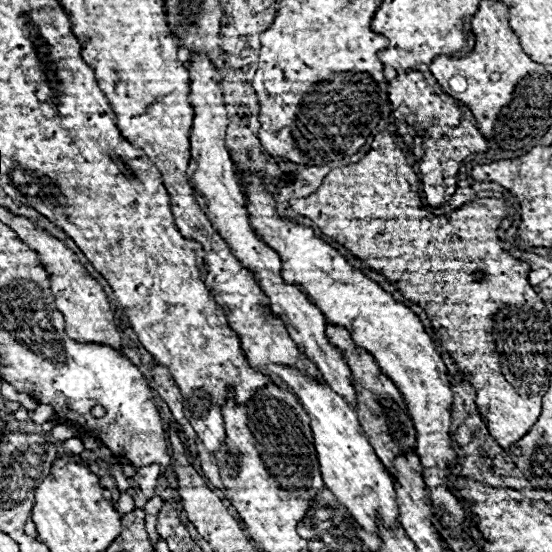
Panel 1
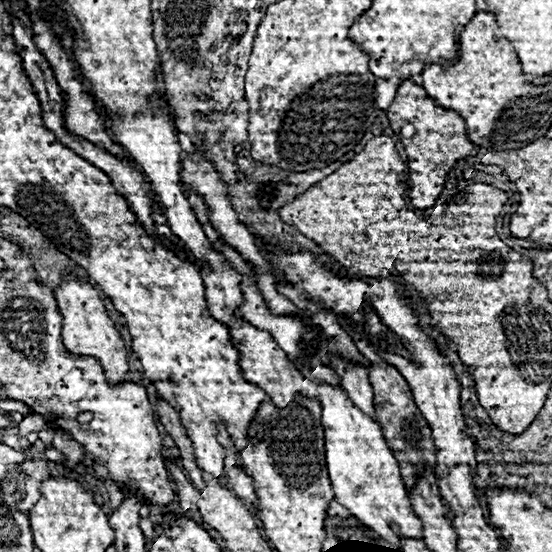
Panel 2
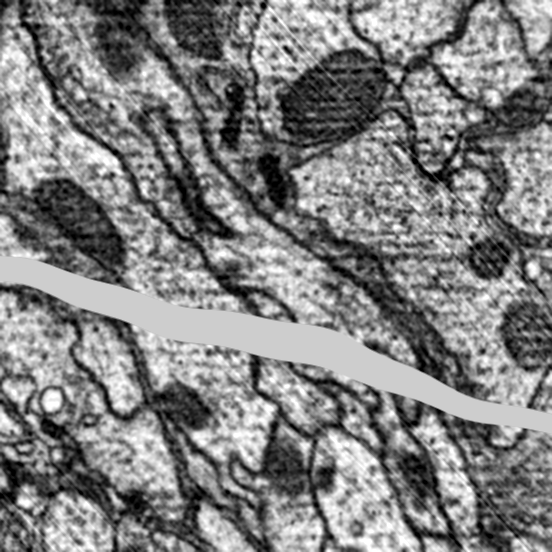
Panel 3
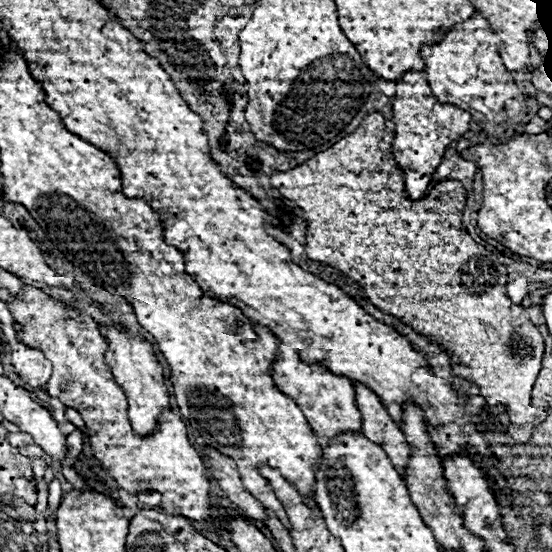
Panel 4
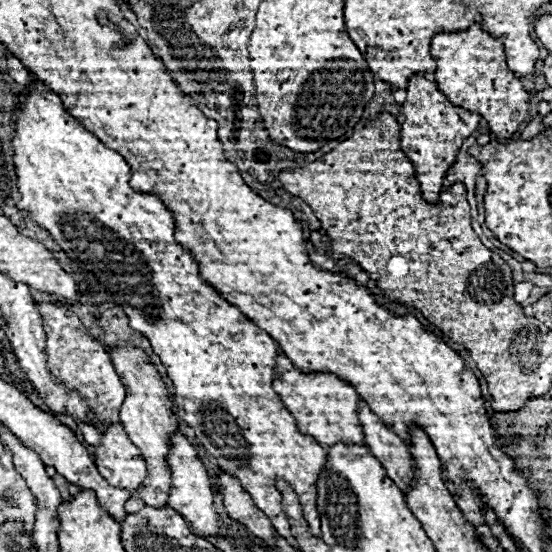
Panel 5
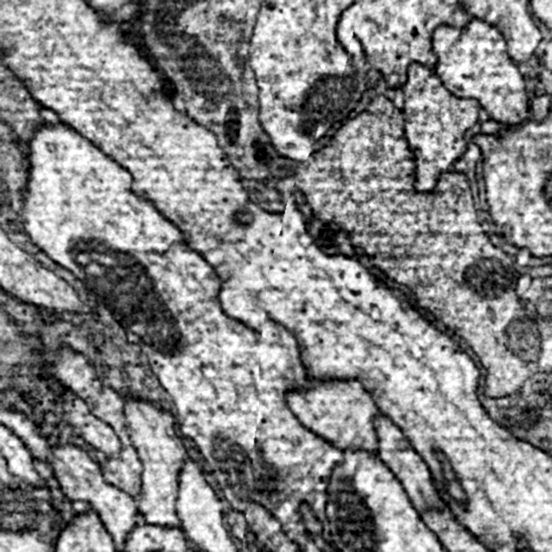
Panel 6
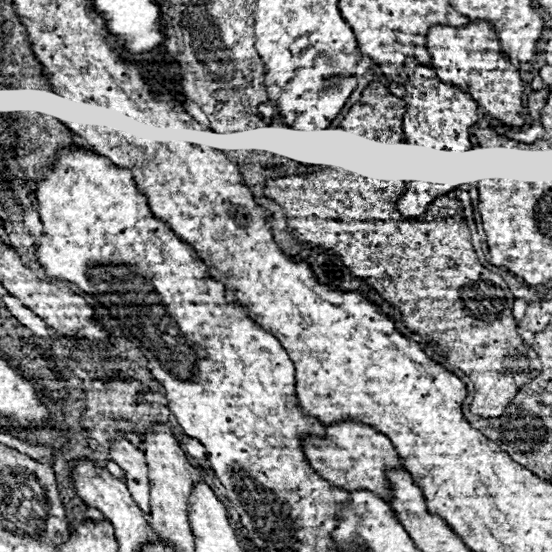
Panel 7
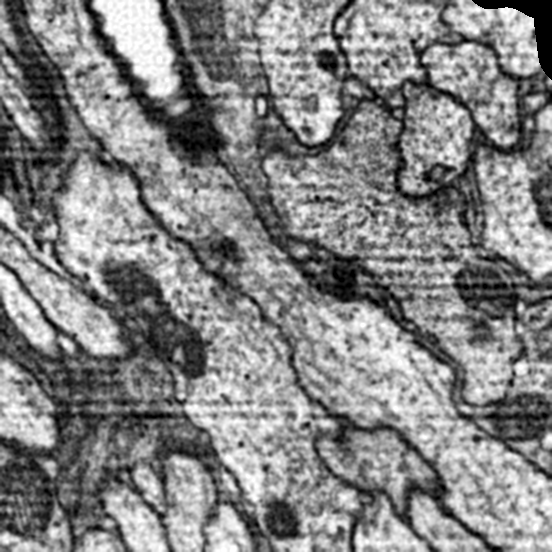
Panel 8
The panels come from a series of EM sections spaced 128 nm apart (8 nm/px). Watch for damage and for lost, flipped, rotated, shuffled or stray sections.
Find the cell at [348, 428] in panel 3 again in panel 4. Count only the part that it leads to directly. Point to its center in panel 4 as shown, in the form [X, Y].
[381, 429]

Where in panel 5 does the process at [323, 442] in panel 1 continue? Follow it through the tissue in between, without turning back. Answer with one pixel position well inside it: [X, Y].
[366, 521]

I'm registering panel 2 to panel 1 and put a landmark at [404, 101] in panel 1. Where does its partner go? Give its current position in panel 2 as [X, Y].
[396, 109]

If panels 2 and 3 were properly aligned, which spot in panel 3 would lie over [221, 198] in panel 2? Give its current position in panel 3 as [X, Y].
[231, 178]

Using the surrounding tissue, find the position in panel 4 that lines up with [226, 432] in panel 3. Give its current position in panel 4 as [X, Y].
[238, 422]

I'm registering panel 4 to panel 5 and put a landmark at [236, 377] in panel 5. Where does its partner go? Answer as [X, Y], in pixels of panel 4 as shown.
[245, 380]

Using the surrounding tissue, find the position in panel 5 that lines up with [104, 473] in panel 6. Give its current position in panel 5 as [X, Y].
[106, 463]

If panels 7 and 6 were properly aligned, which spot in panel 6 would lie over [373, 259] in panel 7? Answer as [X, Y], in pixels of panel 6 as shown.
[377, 234]

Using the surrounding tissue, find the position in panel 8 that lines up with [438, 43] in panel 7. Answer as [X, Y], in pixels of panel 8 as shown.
[436, 59]

